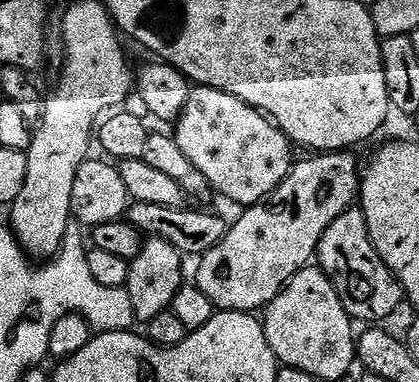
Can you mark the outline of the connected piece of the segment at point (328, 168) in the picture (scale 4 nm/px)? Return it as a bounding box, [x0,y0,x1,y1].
[198,151,361,315]

